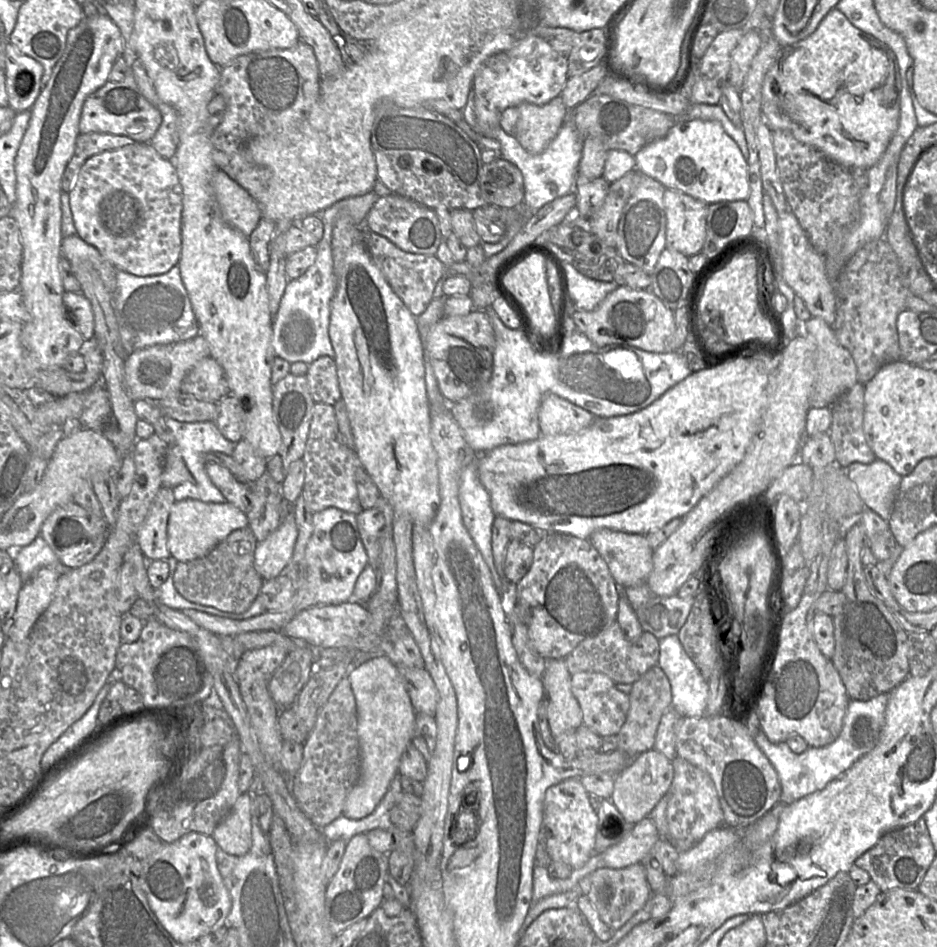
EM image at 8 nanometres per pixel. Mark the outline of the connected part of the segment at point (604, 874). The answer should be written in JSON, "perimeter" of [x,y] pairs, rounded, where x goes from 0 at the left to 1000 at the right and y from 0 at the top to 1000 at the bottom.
{"perimeter":[[[684,911],[667,917],[640,917],[622,926],[617,938],[629,948],[641,971],[652,981],[660,982],[682,962],[695,947],[688,917]]]}

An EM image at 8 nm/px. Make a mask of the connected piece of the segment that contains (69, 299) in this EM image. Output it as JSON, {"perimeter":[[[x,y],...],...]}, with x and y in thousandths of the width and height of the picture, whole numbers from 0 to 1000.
{"perimeter":[[[69,307],[66,314],[72,335],[91,359],[100,351],[100,333],[95,317],[85,308]]]}

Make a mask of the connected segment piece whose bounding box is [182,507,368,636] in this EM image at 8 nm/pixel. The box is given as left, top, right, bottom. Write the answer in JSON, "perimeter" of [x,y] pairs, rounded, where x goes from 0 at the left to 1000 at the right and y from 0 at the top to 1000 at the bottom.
{"perimeter":[[[351,535],[334,543],[334,563],[327,578],[327,592],[329,597],[329,611],[327,617],[316,624],[312,637],[305,642],[284,645],[282,648],[266,653],[264,655],[248,655],[233,650],[223,649],[210,644],[196,643],[195,648],[202,652],[211,661],[228,668],[233,672],[252,672],[261,667],[271,666],[301,666],[321,645],[337,639],[364,638],[372,636],[377,631],[380,614],[390,599],[393,597],[393,587],[385,570],[380,550],[380,544],[367,541],[358,535]]]}

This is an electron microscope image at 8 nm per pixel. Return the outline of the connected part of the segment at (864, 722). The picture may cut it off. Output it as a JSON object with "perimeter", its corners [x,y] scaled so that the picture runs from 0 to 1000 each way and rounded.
{"perimeter":[[[907,739],[895,777],[878,789],[862,788],[855,796],[845,794],[838,784],[822,784],[815,773],[810,771],[805,782],[830,818],[834,830],[831,847],[841,850],[877,834],[934,789],[945,759],[941,757],[940,750],[932,750],[932,746],[935,744],[924,743],[924,740]]]}

